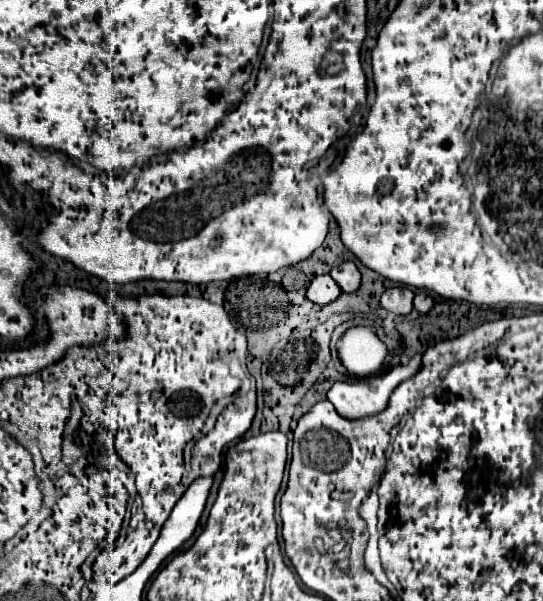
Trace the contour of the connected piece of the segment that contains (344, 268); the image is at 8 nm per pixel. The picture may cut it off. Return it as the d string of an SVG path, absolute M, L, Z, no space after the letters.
M341 263L331 269L331 277L339 283L343 293L355 293L361 285L361 273L355 263Z

